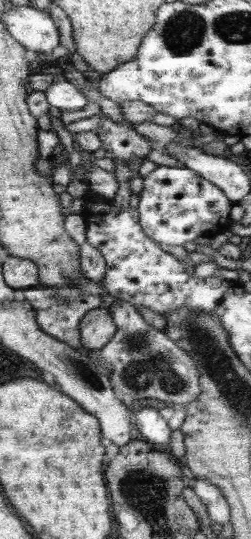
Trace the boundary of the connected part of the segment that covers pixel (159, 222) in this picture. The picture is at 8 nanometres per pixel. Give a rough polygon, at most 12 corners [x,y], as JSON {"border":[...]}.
{"border":[[191,168],[143,177],[141,226],[164,249],[229,229],[234,204]]}

